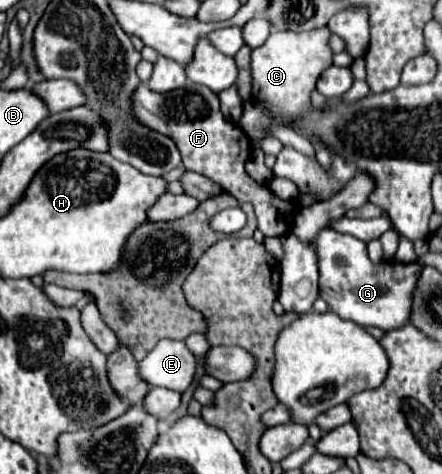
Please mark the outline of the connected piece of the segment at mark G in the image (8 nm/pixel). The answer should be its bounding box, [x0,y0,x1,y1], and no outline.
[314,230,422,332]

